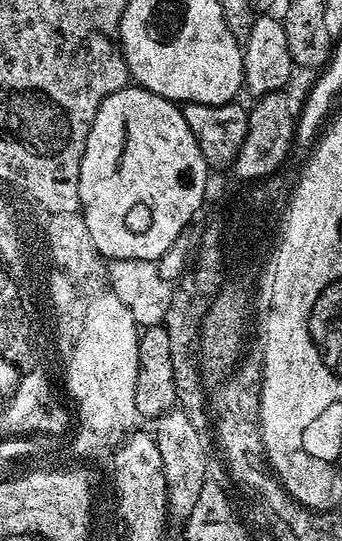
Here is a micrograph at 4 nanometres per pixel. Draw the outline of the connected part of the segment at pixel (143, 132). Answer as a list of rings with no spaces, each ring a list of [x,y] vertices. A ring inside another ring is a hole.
[[[136,85],[111,93],[99,105],[95,121],[89,126],[79,169],[80,214],[98,253],[109,261],[161,259],[171,249],[175,237],[186,234],[185,226],[198,218],[205,202],[205,186],[211,182],[209,174],[210,165],[187,125],[185,112],[172,99],[164,99]]]

